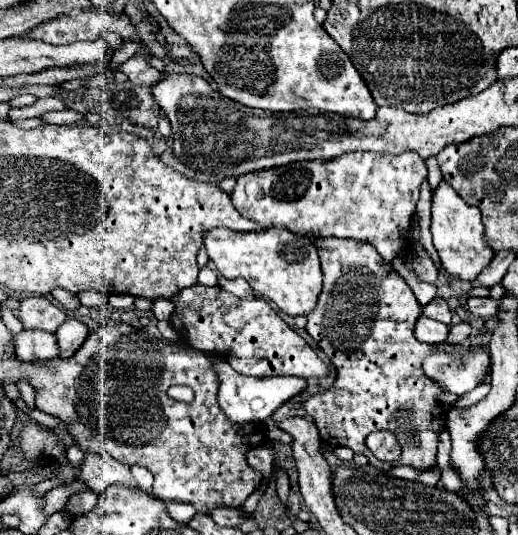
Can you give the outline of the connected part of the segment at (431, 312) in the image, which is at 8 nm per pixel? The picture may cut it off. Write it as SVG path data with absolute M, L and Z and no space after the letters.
M442 297L432 299L426 307L422 307L422 313L424 313L426 317L432 317L432 319L442 321L442 323L446 323L446 325L450 325L450 321L452 321L452 311L450 311L448 303L446 303Z

